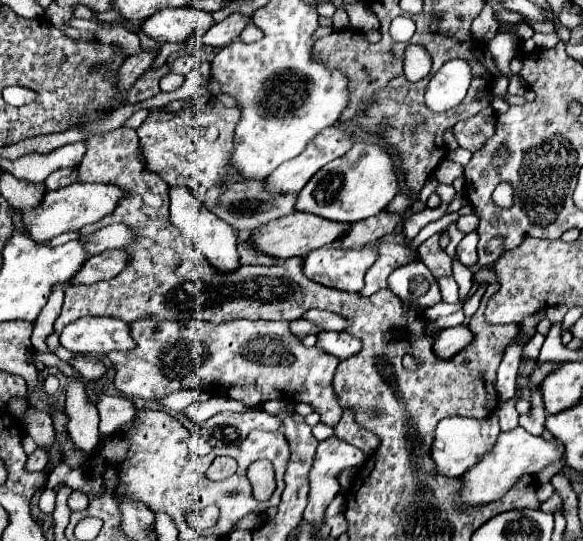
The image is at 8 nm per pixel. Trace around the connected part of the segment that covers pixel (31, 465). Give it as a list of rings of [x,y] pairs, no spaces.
[[[37,448],[36,451],[28,457],[25,469],[28,472],[43,471],[48,460],[48,454],[45,453],[41,448]]]

